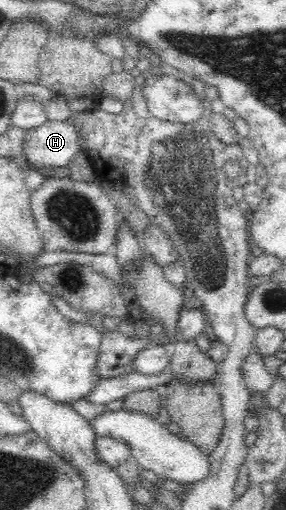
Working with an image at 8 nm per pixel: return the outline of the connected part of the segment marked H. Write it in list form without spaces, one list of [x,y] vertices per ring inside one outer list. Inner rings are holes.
[[[44,121],[25,132],[23,156],[43,172],[67,166],[82,152],[78,136],[69,121]]]

